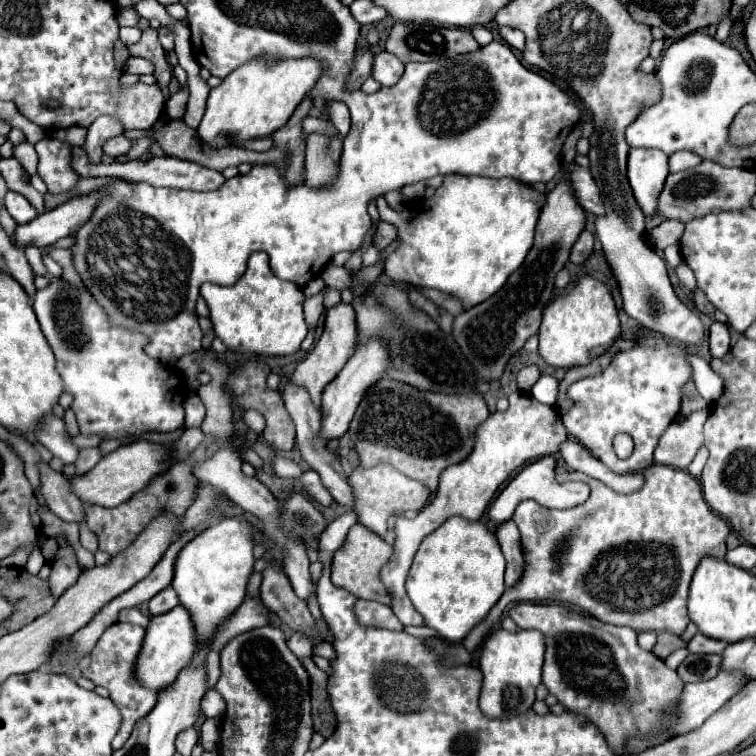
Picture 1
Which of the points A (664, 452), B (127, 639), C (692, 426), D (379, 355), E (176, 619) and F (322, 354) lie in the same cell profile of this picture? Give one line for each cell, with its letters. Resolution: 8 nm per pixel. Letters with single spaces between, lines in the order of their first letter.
A C
B
D
E
F

